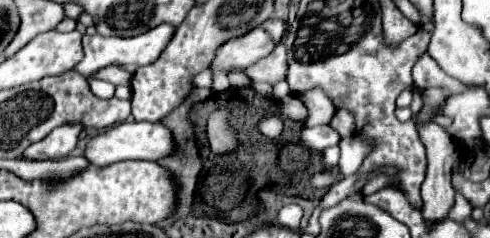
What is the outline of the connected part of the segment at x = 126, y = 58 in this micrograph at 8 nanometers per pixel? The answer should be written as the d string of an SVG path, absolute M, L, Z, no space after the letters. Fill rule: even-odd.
M161 24L161 26L157 26L157 28L149 30L149 32L139 34L139 36L133 36L133 38L117 38L117 36L109 36L107 38L107 36L101 36L101 34L95 34L95 36L85 34L83 36L85 56L83 56L83 60L73 70L77 70L83 78L91 78L101 68L115 64L115 66L125 68L129 74L133 74L139 66L147 66L147 64L151 64L151 62L155 62L159 58L161 50L167 46L169 38L173 36L173 30L175 28L169 26L169 24Z

